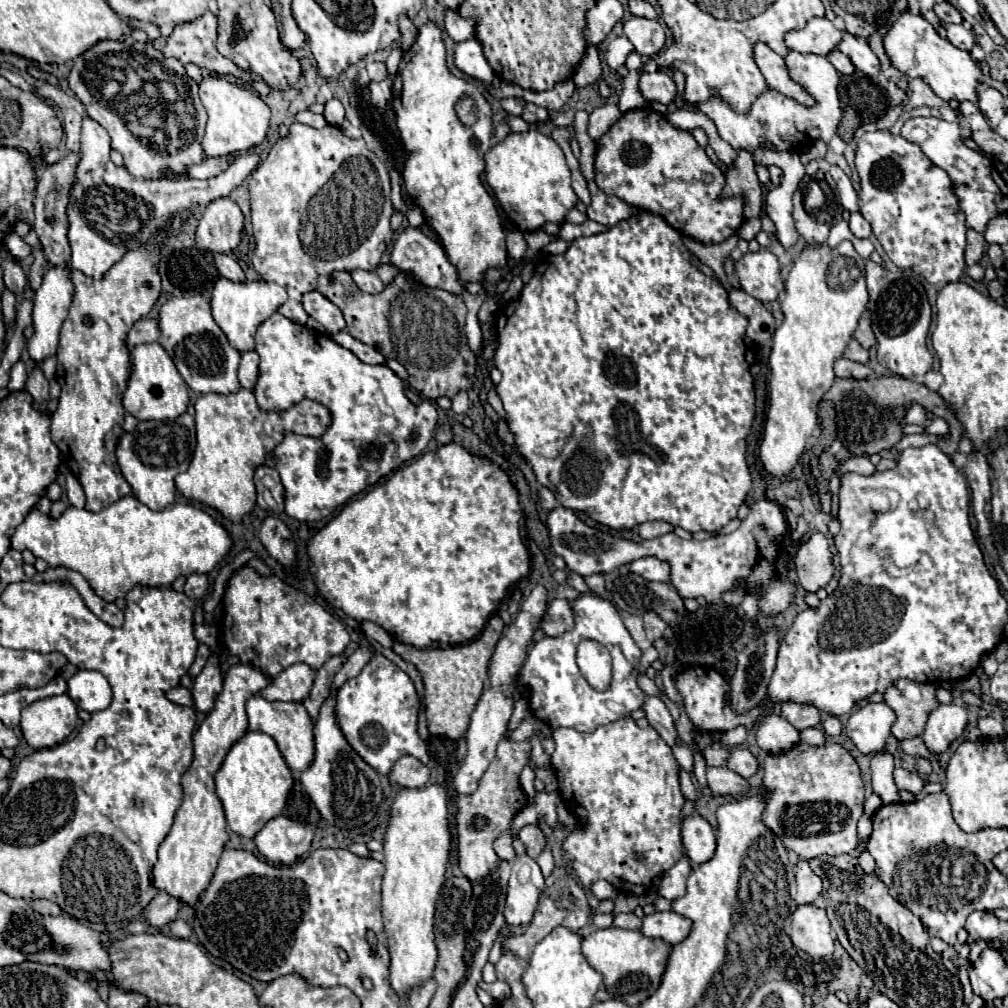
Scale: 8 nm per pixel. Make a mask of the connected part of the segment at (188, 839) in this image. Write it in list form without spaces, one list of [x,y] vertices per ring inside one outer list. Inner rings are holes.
[[[254,663],[232,665],[224,677],[224,689],[218,695],[214,709],[208,713],[208,717],[200,723],[200,727],[194,733],[194,761],[190,769],[182,775],[184,799],[174,815],[174,825],[168,837],[162,841],[158,849],[158,863],[152,871],[154,885],[158,889],[172,891],[172,895],[184,895],[184,899],[188,899],[188,903],[192,905],[196,903],[196,899],[200,899],[202,891],[212,881],[220,855],[226,847],[224,843],[228,843],[230,839],[226,831],[228,825],[224,809],[214,787],[214,775],[220,769],[230,747],[248,731],[244,703],[252,695],[258,695],[268,683],[272,683],[272,679],[266,673],[262,673]]]

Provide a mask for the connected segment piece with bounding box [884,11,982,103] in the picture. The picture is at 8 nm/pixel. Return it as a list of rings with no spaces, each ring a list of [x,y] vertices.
[[[910,11],[902,13],[898,21],[886,33],[884,47],[896,69],[900,69],[908,77],[924,79],[940,99],[944,101],[958,99],[958,101],[978,103],[976,87],[980,85],[980,79],[982,79],[982,69],[978,61],[972,59],[968,51],[958,49],[948,39],[940,37],[936,29],[924,17],[912,15]]]

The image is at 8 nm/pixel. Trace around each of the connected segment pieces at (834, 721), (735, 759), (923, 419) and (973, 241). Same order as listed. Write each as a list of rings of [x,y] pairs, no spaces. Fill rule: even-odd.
[[[830,715],[830,717],[822,723],[822,727],[824,727],[824,733],[830,735],[830,737],[836,737],[836,735],[842,733],[842,723],[840,723],[840,719],[834,717],[834,715]]]
[[[734,747],[732,755],[728,759],[728,769],[736,771],[738,775],[748,779],[748,777],[752,777],[758,771],[758,761],[756,761],[756,757],[748,749]]]
[[[912,403],[912,405],[906,409],[906,415],[902,417],[900,423],[902,423],[902,425],[906,425],[906,423],[914,423],[914,425],[922,425],[922,427],[926,427],[930,421],[928,421],[928,417],[926,417],[926,409],[920,407],[918,403]]]
[[[968,229],[968,247],[966,247],[966,265],[974,265],[974,263],[980,263],[982,261],[982,255],[984,255],[984,249],[986,249],[986,241],[984,241],[984,235],[974,231],[974,229]]]

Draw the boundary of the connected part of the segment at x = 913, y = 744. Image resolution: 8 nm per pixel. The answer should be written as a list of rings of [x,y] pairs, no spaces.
[[[922,737],[906,739],[906,741],[900,743],[900,747],[902,747],[904,753],[908,753],[908,755],[912,755],[912,757],[926,757],[926,759],[930,757],[930,751],[928,751],[928,747],[924,745]]]

